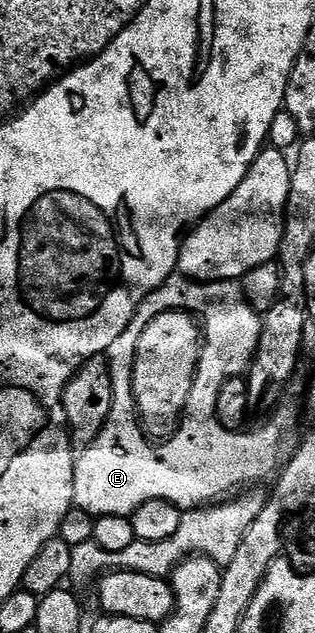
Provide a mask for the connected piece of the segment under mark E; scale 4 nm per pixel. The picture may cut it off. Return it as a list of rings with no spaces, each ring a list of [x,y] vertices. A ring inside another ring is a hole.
[[[178,276],[155,290],[142,303],[138,313],[130,321],[130,327],[110,345],[108,361],[112,380],[111,411],[108,412],[107,422],[96,436],[95,442],[77,455],[74,463],[74,506],[79,510],[87,510],[89,514],[95,516],[129,516],[136,512],[136,508],[140,508],[140,504],[148,500],[168,500],[185,512],[217,503],[243,488],[254,488],[262,484],[258,482],[269,483],[281,471],[295,445],[294,433],[298,430],[297,412],[292,407],[286,406],[287,404],[279,405],[278,409],[269,415],[268,420],[263,421],[266,423],[259,430],[246,428],[241,432],[224,429],[217,420],[216,412],[216,400],[220,396],[220,388],[224,388],[224,384],[230,378],[237,378],[249,371],[250,364],[258,353],[261,331],[262,318],[244,301],[241,289],[234,282],[195,282]],[[166,310],[187,310],[191,315],[196,316],[203,327],[210,326],[210,331],[207,329],[204,334],[202,356],[198,360],[198,376],[194,379],[194,393],[188,400],[178,431],[169,440],[154,445],[142,433],[139,419],[136,417],[134,353],[146,323]]]

